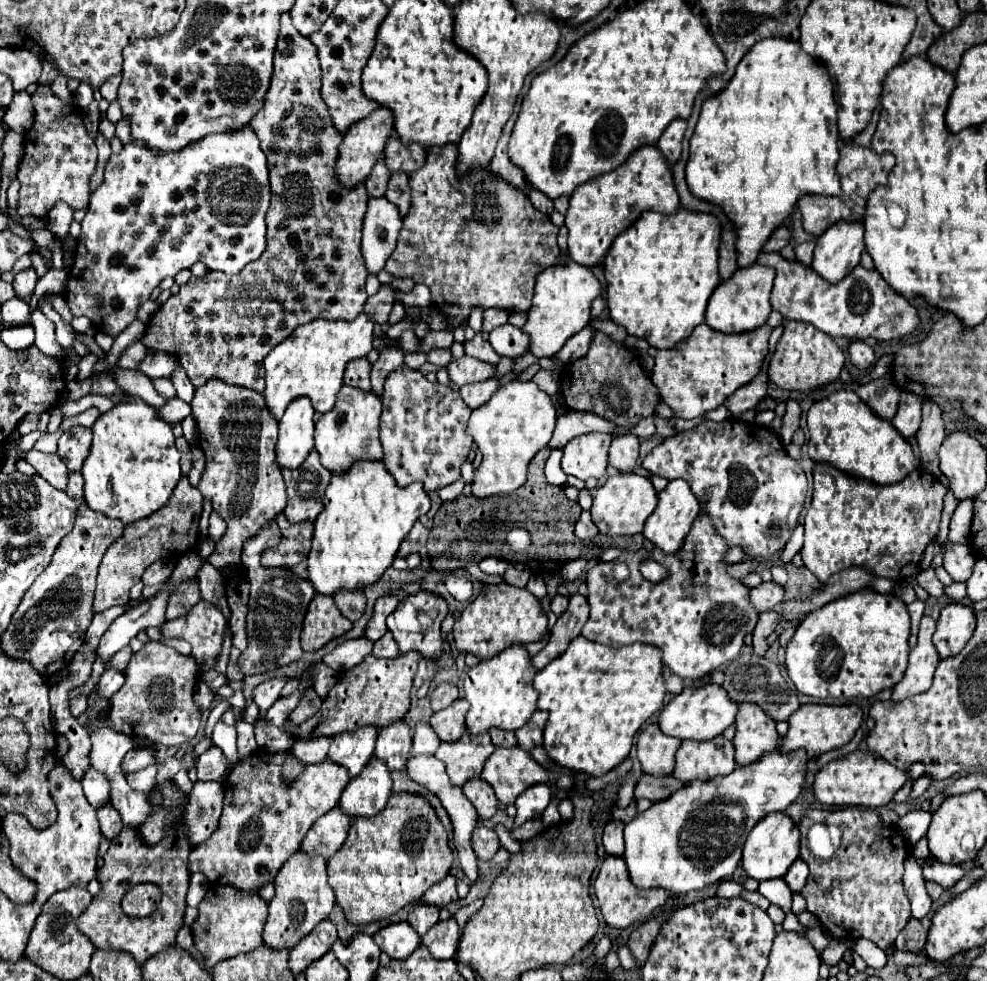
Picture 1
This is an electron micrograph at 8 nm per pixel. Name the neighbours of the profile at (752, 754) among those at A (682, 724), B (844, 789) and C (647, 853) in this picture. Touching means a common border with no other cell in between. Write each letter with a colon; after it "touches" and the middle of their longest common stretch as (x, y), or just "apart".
A: touches (736, 714)
B: apart
C: touches (757, 760)

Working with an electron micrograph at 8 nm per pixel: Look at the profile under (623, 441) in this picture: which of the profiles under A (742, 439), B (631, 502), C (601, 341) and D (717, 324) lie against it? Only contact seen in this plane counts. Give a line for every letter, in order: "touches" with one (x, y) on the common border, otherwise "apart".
A: touches (646, 469)
B: touches (633, 473)
C: touches (621, 433)
D: apart

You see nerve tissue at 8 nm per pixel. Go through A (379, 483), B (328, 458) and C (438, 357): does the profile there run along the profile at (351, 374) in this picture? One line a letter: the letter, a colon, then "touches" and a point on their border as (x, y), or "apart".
A: apart
B: touches (356, 388)
C: apart

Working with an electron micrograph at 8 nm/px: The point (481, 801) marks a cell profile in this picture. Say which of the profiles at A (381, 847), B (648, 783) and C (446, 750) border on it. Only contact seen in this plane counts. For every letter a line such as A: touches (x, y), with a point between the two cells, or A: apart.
A: apart
B: apart
C: touches (470, 781)

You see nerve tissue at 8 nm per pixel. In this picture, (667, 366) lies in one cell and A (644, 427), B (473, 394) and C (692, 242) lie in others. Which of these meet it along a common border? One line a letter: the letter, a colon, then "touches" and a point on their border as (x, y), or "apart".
A: apart
B: apart
C: touches (682, 341)

